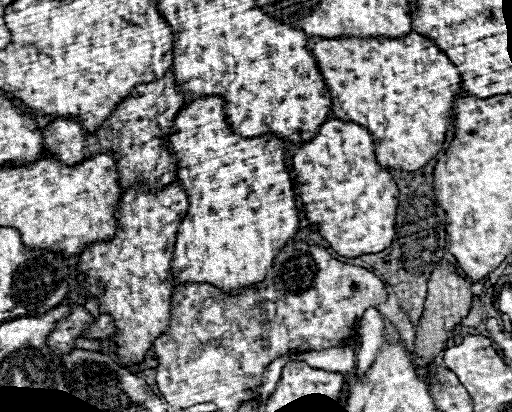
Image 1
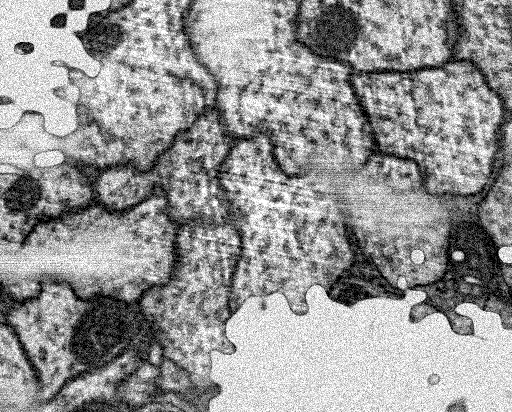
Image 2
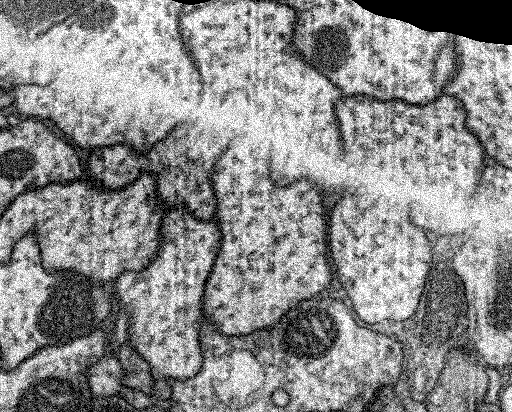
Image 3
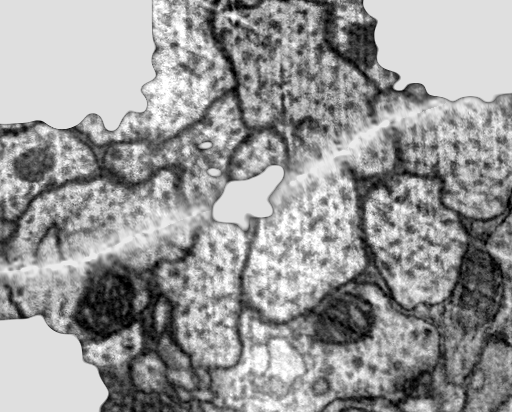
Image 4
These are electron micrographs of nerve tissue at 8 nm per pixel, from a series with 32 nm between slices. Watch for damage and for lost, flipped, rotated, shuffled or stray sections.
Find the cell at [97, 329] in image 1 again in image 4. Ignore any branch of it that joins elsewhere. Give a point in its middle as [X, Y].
[179, 371]

